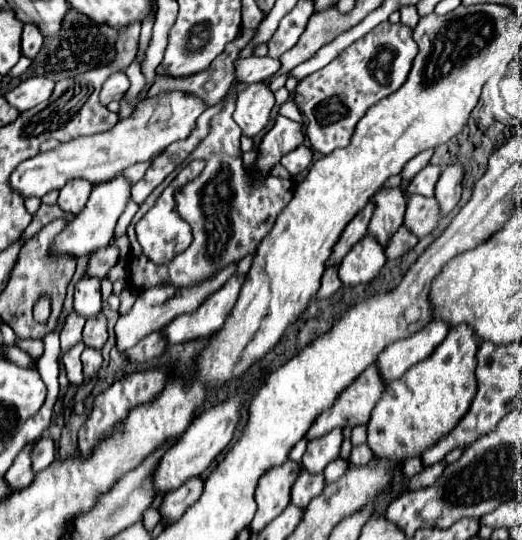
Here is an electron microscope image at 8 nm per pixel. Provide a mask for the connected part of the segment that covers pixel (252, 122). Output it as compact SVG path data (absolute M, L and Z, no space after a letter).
M251 83L243 91L239 91L233 119L241 127L243 135L255 137L261 129L265 129L273 105L275 97L267 83Z

